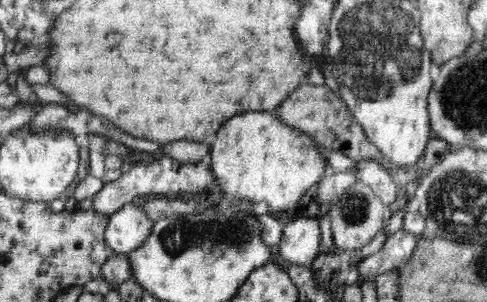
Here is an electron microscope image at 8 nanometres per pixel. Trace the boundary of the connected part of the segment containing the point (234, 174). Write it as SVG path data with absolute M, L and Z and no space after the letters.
M275 110L232 117L210 146L210 171L220 187L236 199L266 201L272 213L295 209L308 189L329 173L312 137L284 124Z

